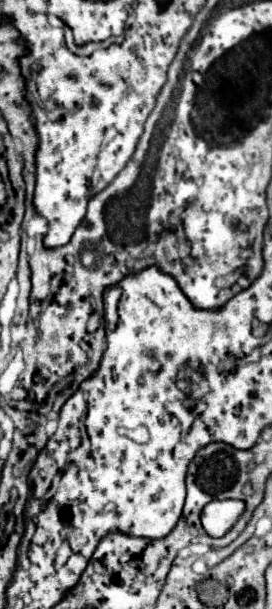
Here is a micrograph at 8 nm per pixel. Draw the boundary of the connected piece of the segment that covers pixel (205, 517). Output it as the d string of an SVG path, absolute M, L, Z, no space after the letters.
M238 499L212 501L202 509L202 527L210 537L224 537L234 527L244 509L246 503Z

